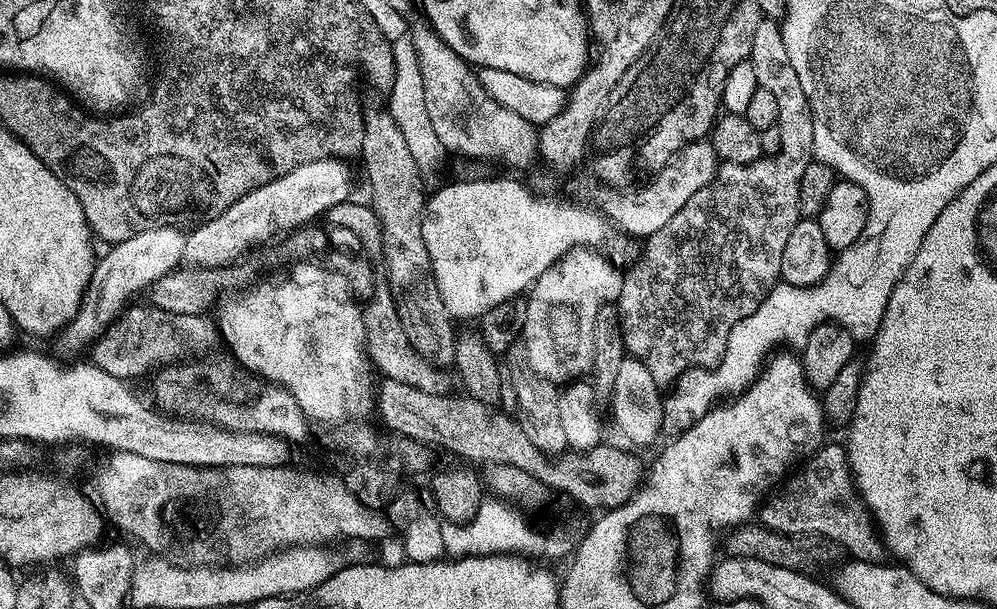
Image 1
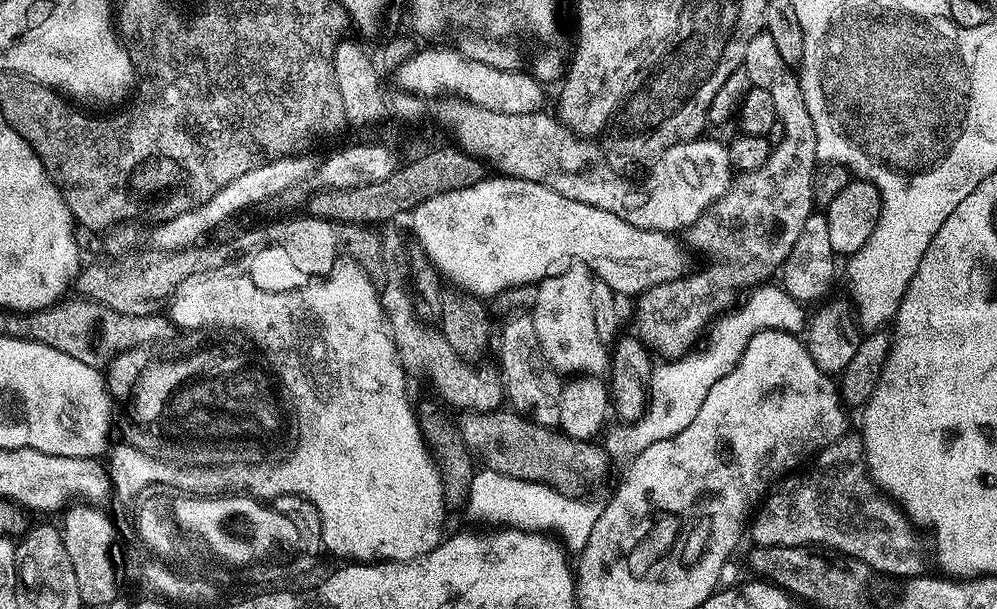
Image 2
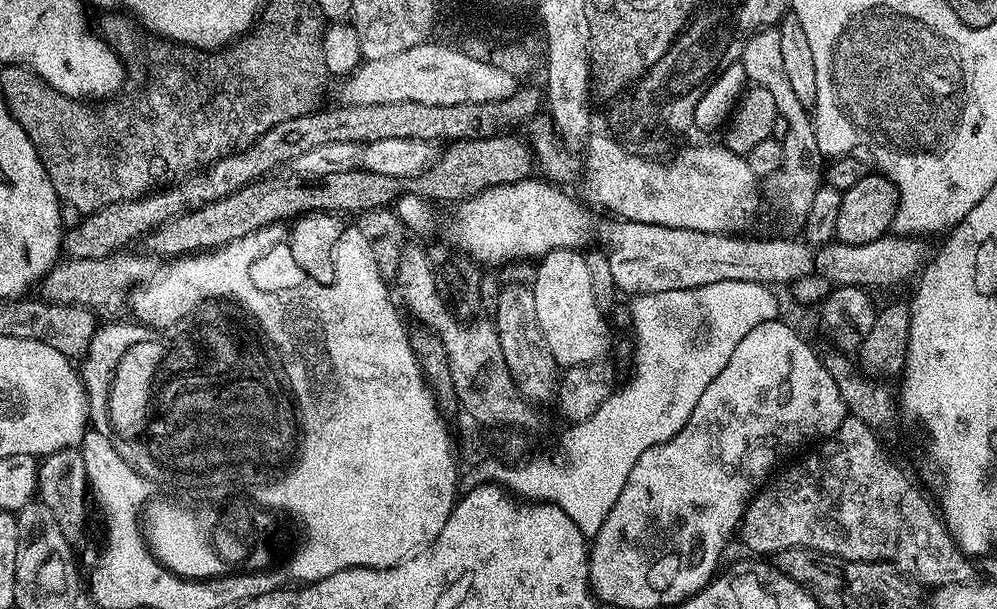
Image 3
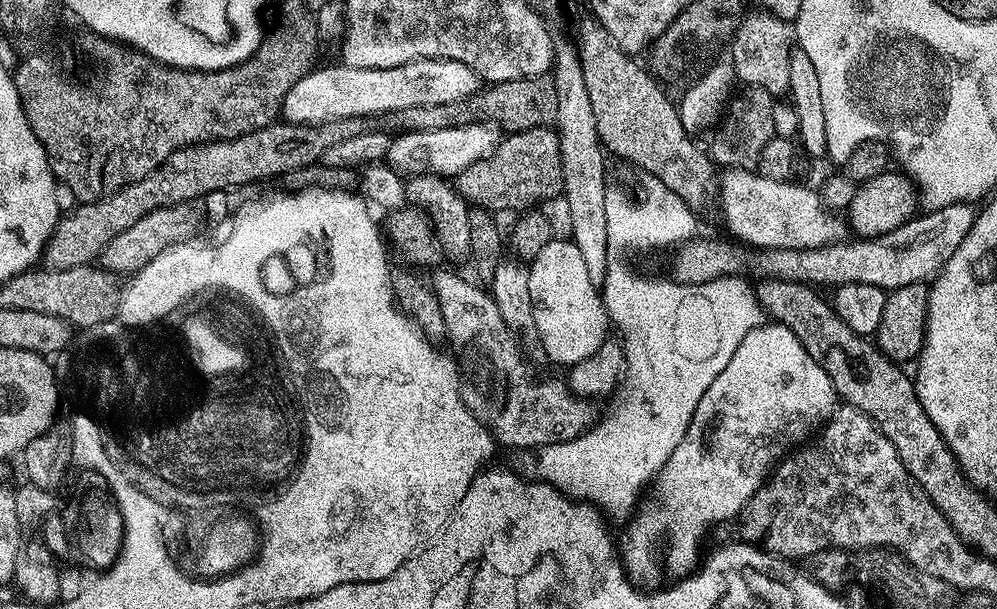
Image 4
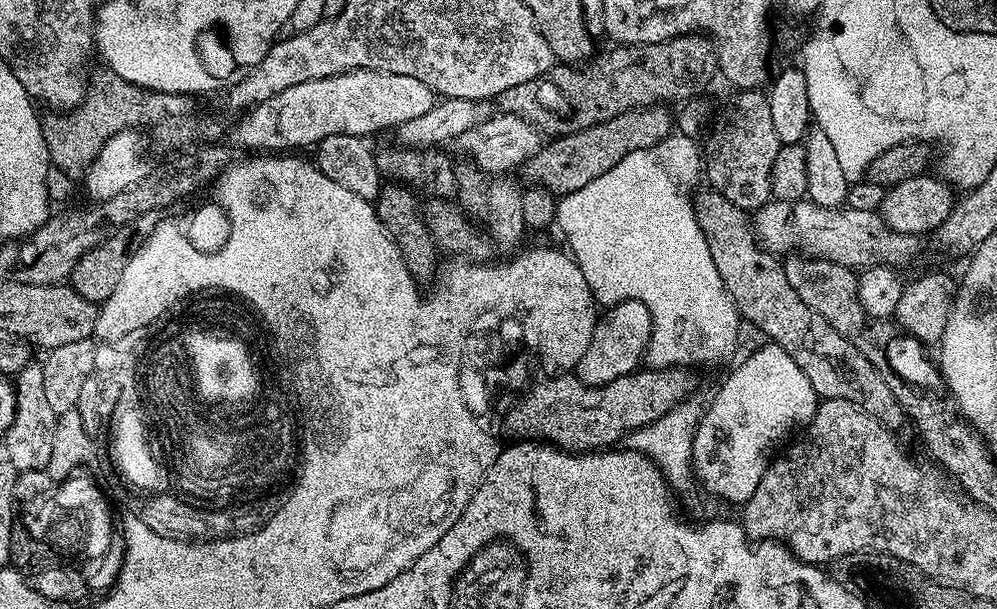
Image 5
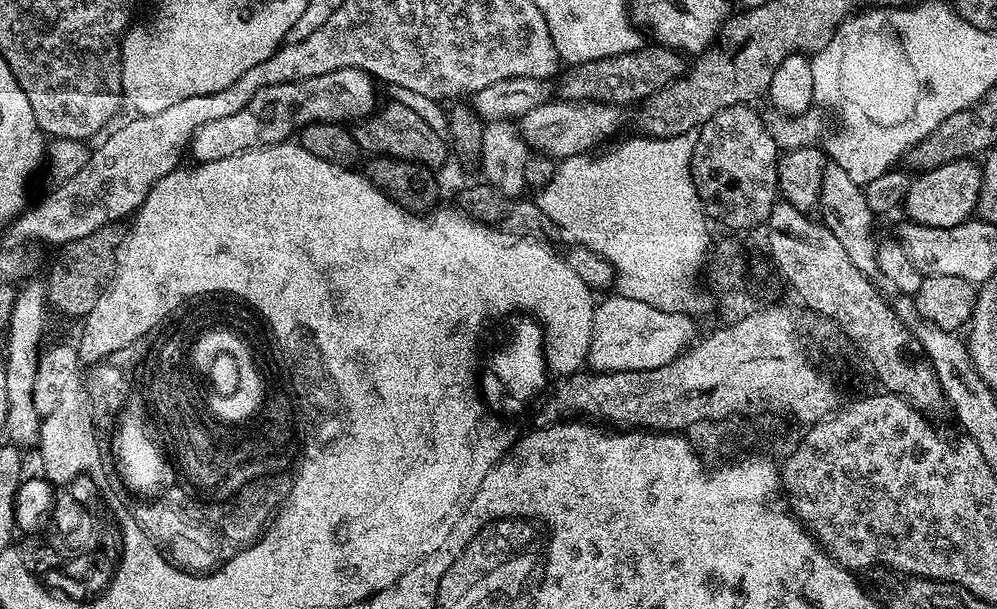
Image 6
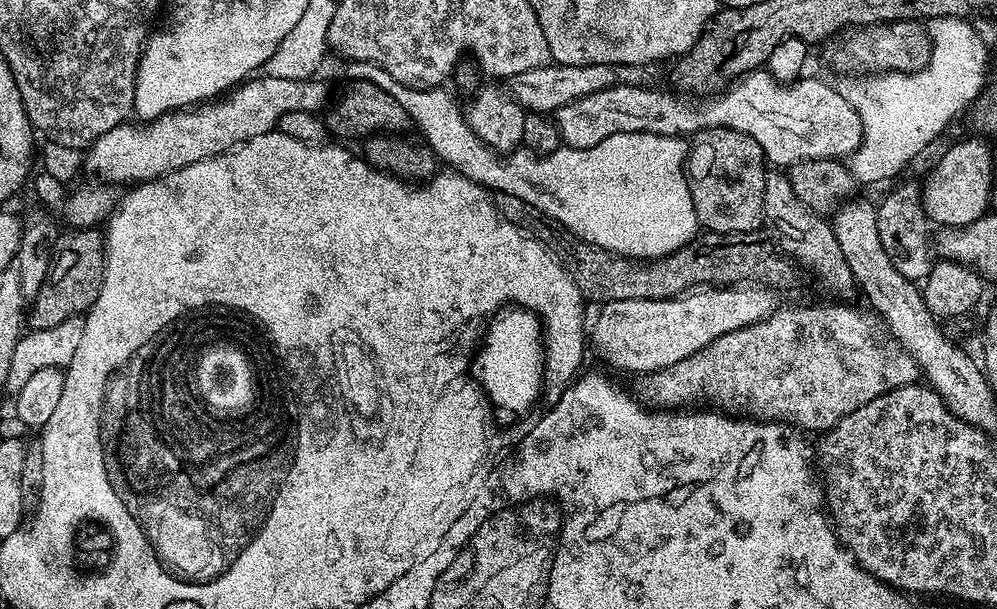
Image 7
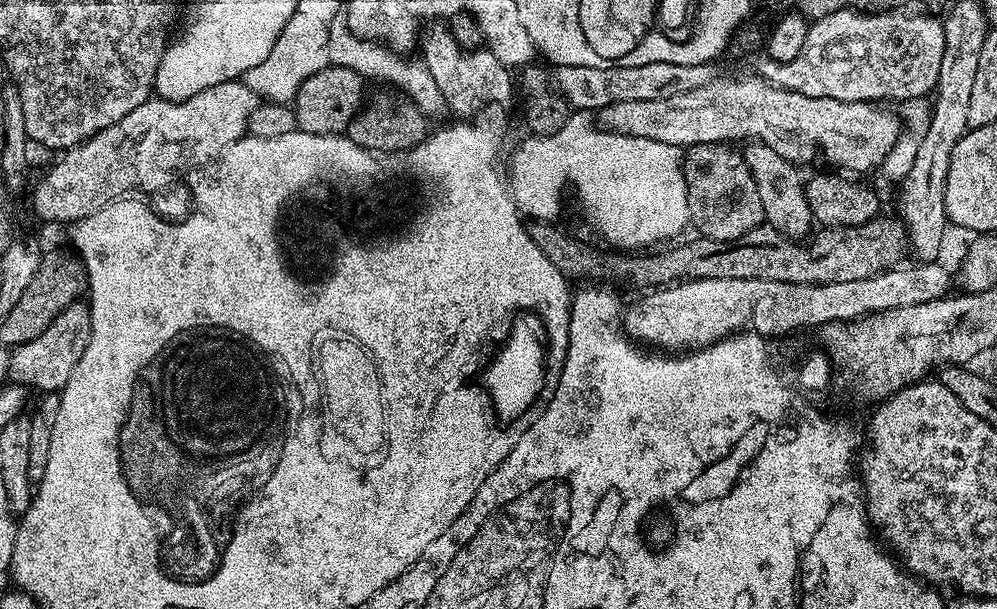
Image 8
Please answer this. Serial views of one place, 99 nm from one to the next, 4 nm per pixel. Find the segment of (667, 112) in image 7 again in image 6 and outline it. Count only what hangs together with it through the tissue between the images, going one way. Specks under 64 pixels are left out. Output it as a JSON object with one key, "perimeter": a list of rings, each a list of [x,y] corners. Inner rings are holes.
{"perimeter":[[[561,100],[530,110],[518,121],[521,138],[533,153],[555,157],[557,161],[591,153],[592,147],[612,135],[624,120],[625,109],[618,104],[599,104],[597,100]]]}

